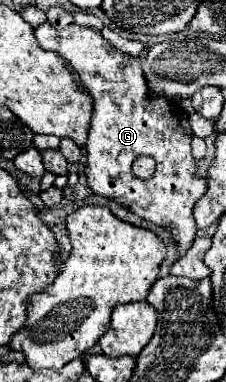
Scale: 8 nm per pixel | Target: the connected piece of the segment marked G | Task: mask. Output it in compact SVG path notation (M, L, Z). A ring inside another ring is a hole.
M46 22L34 28L34 36L40 48L56 52L80 74L84 88L94 98L92 126L86 142L88 160L84 166L88 186L96 194L128 206L134 214L170 228L182 256L198 232L192 208L206 192L206 182L196 176L196 162L190 152L192 128L188 124L188 114L180 104L176 108L174 102L164 102L164 98L152 102L148 98L140 58L116 50L98 30L78 24L56 30ZM138 156L152 156L156 160L156 172L150 180L134 176L132 162Z

